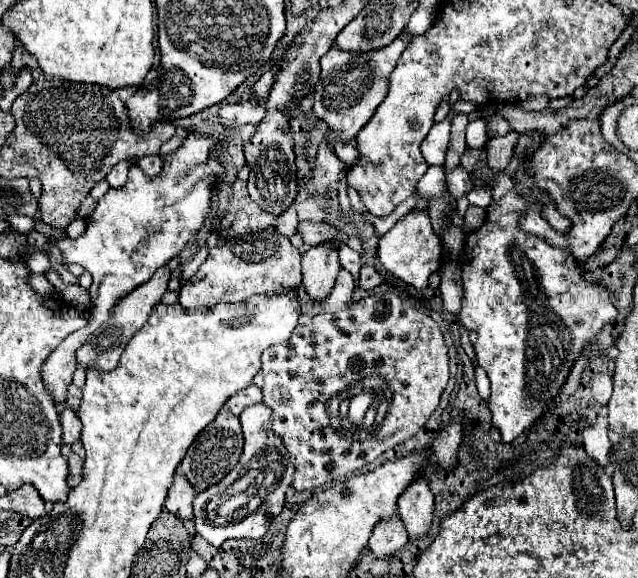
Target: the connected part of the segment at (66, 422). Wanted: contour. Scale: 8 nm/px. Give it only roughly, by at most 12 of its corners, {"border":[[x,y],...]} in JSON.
{"border":[[71,407],[59,417],[63,425],[63,443],[79,441],[81,421]]}

